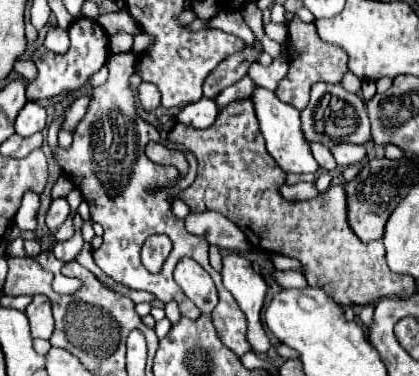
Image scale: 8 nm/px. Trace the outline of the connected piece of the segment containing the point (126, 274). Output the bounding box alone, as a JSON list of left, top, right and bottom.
[54,53,250,357]

